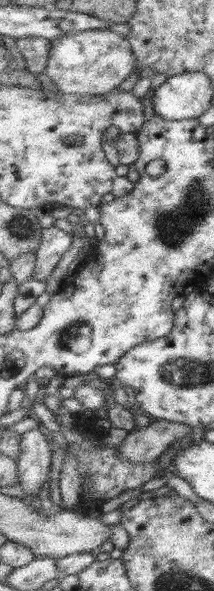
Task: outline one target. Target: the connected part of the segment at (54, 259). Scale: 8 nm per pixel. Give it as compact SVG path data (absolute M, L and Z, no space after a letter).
M56 225L42 229L42 243L37 249L35 278L47 281L49 275L55 271L63 255L73 245L73 234L59 229Z

